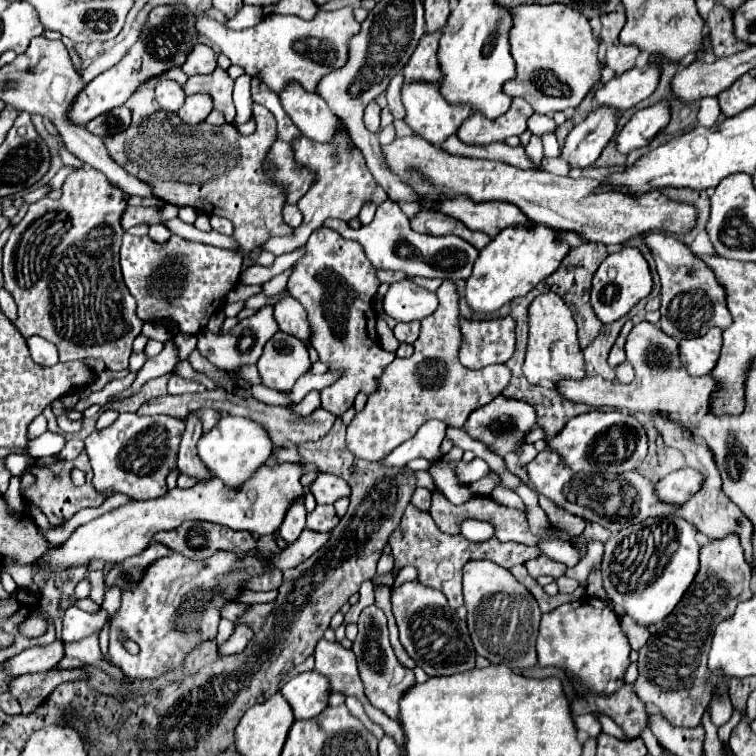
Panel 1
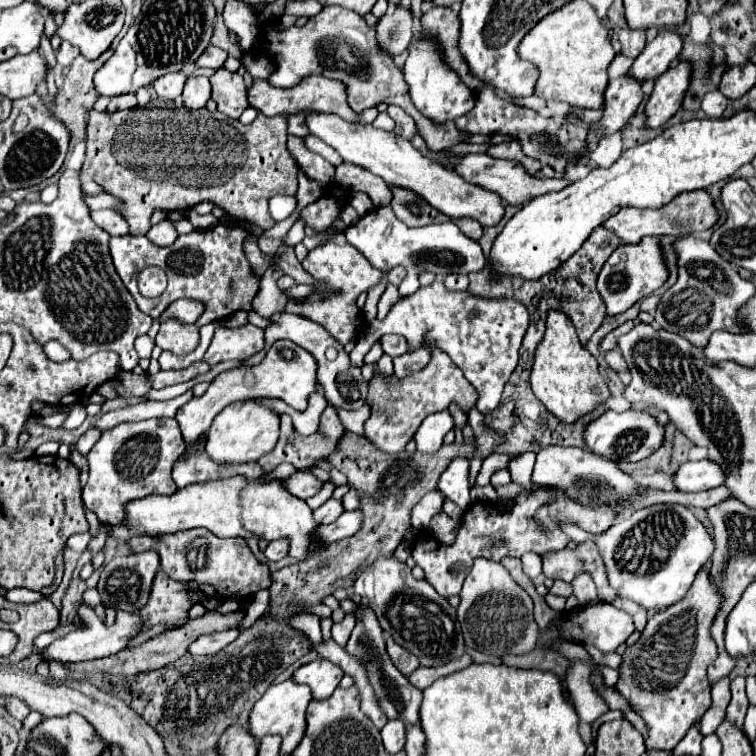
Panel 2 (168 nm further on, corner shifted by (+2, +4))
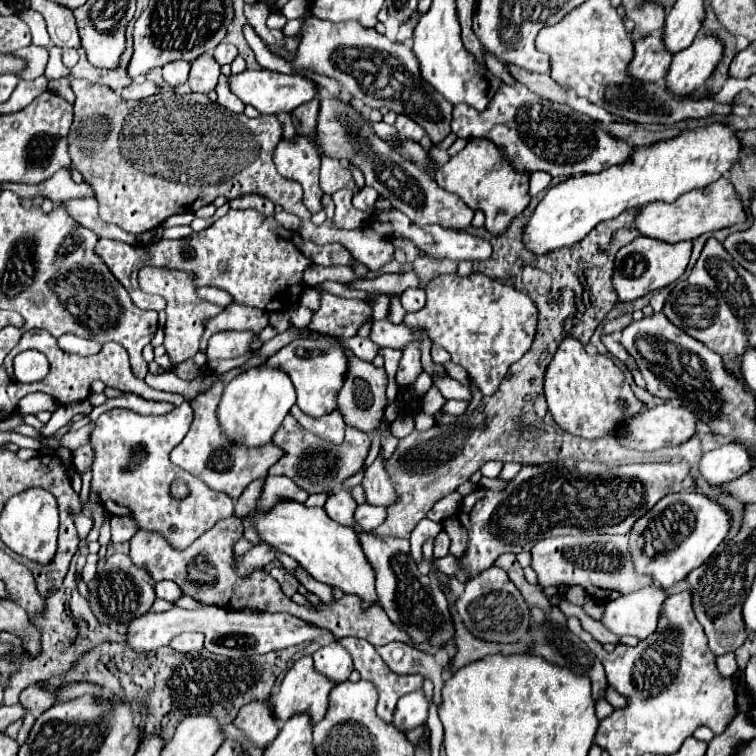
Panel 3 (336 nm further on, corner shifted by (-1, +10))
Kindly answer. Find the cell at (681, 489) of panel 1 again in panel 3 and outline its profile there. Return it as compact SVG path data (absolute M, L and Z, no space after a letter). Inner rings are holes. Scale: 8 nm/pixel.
M725 444L701 458L701 474L711 484L731 482L753 470L753 466L755 460L751 458L751 454L737 444Z

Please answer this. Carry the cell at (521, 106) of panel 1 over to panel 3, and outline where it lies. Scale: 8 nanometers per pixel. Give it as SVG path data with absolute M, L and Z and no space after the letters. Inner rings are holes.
M525 84L501 86L493 104L485 112L477 112L467 104L453 108L451 130L459 138L487 138L503 154L505 160L519 174L533 174L537 170L557 176L595 174L613 164L625 164L631 160L635 146L611 136L593 118L575 112L567 104L557 104L531 92Z

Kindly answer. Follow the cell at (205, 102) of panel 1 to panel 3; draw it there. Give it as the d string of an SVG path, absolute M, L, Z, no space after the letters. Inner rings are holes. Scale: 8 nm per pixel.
M199 56L191 64L189 72L189 84L193 92L211 92L217 86L217 78L221 74L221 66L215 62L213 56Z

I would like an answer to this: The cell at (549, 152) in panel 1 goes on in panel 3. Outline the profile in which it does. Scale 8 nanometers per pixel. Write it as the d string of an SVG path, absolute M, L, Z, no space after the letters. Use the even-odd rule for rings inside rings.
M535 172L529 180L529 196L537 196L539 192L543 192L551 182L551 176L549 174L543 174L543 172Z

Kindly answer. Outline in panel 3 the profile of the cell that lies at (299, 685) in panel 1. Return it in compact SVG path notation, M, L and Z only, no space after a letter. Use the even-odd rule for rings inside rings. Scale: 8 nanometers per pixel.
M329 644L319 648L315 654L315 668L317 672L329 676L333 682L341 684L349 678L353 672L353 660L351 654L341 644Z

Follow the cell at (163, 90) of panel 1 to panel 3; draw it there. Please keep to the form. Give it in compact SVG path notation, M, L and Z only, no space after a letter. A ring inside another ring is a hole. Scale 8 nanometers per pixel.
M175 60L163 66L163 78L169 86L179 86L187 82L187 74L189 74L191 64L185 60Z

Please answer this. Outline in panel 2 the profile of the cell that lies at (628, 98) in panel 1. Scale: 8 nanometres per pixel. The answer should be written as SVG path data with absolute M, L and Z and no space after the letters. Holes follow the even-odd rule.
M666 30L660 32L650 44L646 44L642 54L634 60L634 64L628 70L628 76L638 82L658 78L678 58L680 48L682 48L682 40L678 34Z

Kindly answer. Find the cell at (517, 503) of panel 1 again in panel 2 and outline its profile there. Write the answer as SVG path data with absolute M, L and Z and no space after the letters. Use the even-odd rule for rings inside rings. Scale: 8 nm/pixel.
M678 504L642 508L602 534L590 534L578 526L566 524L562 526L562 532L572 540L592 540L604 560L610 586L618 596L656 612L684 598L698 570L708 562L714 550L714 542L702 522L686 506Z

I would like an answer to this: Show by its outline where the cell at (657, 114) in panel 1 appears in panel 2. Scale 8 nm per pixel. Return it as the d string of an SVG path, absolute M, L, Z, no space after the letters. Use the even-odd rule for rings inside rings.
M678 62L670 70L666 70L662 76L656 78L654 92L650 94L646 102L646 128L660 128L664 126L682 106L684 92L688 88L690 78L690 64Z

